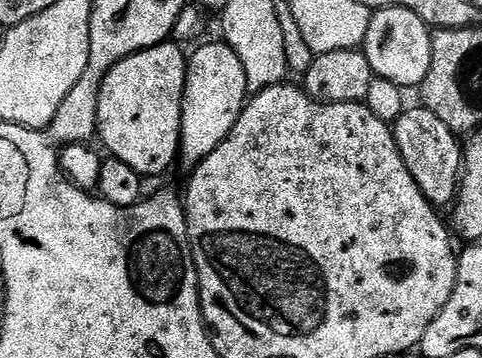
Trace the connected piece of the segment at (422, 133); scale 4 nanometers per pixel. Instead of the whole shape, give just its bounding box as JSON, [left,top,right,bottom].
[393,105,463,210]

